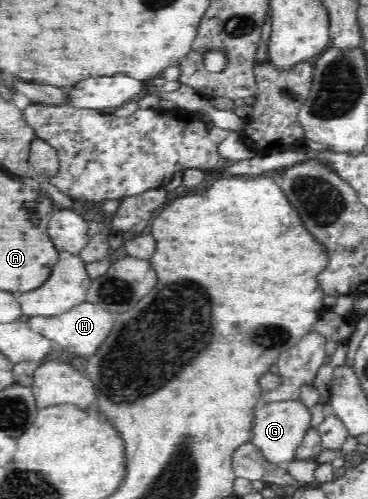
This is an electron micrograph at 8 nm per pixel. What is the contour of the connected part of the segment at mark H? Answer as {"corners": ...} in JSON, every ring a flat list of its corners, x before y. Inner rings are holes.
{"corners":[[82,301,69,308,66,312,52,316,36,316,30,319,32,330,39,332,42,336,49,338,55,346,64,346,74,350,78,356,90,356,94,348,106,338,113,325,114,314,108,312,98,304]]}

